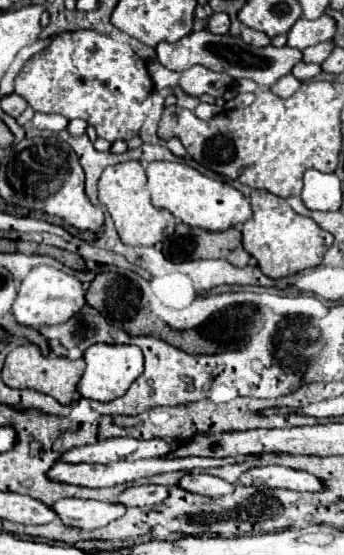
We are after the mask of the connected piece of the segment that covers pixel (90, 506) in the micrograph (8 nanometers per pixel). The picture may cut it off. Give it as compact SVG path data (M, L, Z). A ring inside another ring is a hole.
M60 499L52 505L56 515L68 527L80 529L98 529L126 513L122 503L106 503L92 499Z

